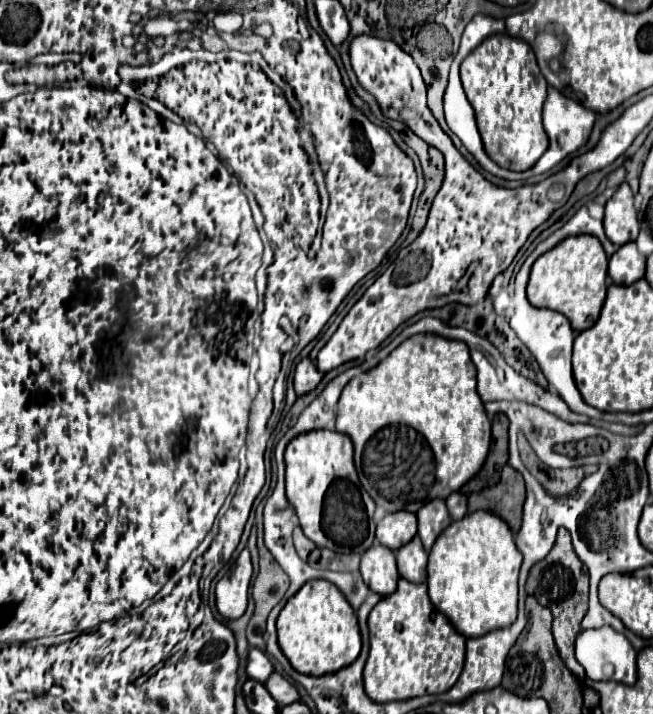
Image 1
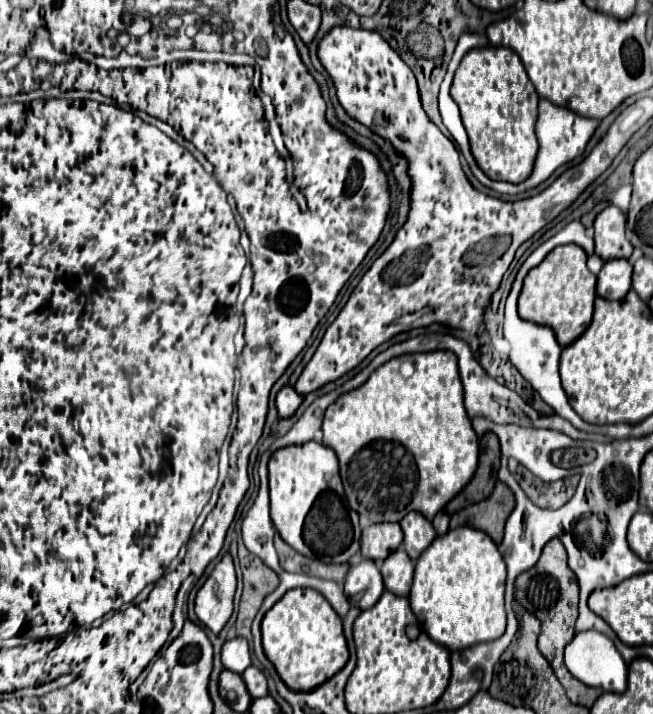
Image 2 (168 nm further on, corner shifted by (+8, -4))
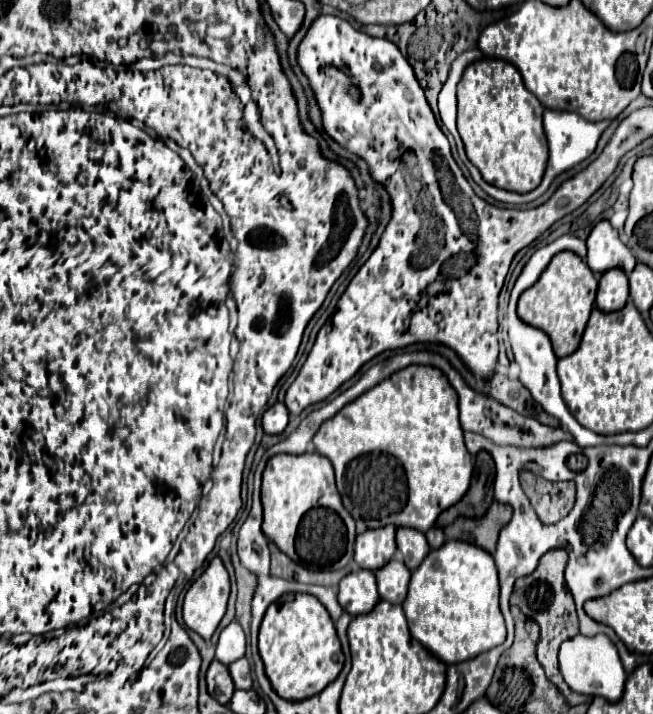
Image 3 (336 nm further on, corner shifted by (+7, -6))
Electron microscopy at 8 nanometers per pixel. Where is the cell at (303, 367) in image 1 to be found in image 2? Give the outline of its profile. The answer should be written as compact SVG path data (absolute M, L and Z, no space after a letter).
M283 386L281 392L277 394L277 410L279 410L279 418L289 418L295 414L295 410L299 408L299 404L303 402L303 396L297 394L297 390L293 386Z

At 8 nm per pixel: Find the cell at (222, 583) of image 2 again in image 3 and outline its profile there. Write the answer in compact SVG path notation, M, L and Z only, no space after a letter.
M214 556L208 568L192 582L184 596L182 620L198 632L204 640L210 640L220 624L230 594L230 578L218 556Z

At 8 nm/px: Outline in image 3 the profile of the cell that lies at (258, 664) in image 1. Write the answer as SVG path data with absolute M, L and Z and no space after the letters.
M232 620L218 638L218 660L222 664L230 664L244 656L246 652L246 636L236 620Z

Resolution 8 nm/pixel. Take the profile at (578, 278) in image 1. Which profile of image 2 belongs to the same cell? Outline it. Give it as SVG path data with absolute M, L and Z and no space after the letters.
M565 244L547 254L547 258L529 270L519 294L519 316L537 324L551 326L557 342L567 346L575 342L591 324L595 292L595 274L587 268L587 254L577 244Z

